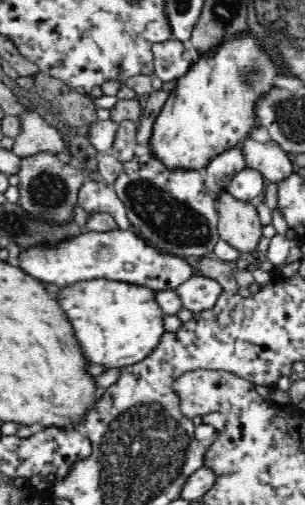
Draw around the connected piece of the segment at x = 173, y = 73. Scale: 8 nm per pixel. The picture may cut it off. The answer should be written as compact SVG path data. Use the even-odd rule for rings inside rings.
M177 38L169 39L153 47L153 54L157 60L155 72L161 81L184 78L189 70L199 63L199 60L195 63L189 51L185 50L184 42Z

